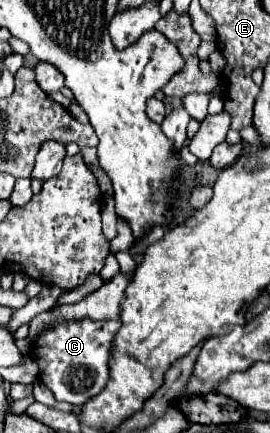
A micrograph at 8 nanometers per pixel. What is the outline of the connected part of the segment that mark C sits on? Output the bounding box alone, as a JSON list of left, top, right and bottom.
[31,320,119,406]

